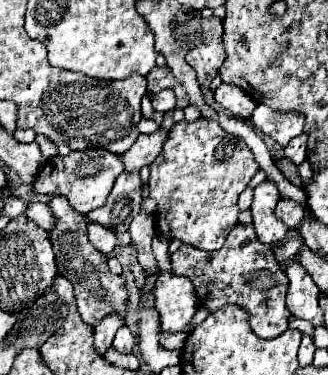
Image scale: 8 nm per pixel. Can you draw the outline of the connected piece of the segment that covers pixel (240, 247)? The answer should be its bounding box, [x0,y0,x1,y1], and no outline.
[171,224,291,338]

